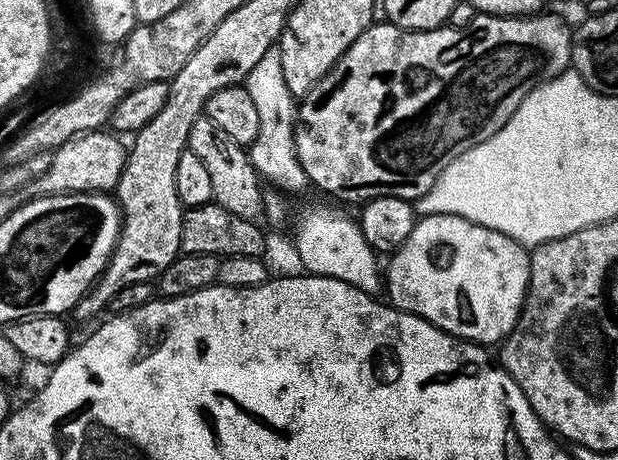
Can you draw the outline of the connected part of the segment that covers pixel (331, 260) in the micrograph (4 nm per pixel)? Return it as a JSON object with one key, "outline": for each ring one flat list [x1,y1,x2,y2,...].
{"outline":[[325,207,307,212,298,221,295,248,308,274,335,277,370,293,376,292,376,287,383,283,382,272,381,275,377,272,378,252,367,245,360,222,353,220,352,223,347,216,336,215]]}

